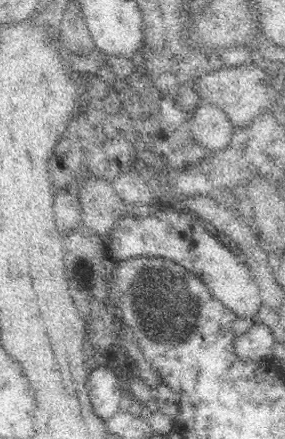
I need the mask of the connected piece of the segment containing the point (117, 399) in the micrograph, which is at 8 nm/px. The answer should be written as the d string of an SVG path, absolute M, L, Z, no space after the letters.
M98 364L89 371L86 387L90 403L97 417L104 422L120 410L124 393L120 390L119 377L117 373Z

